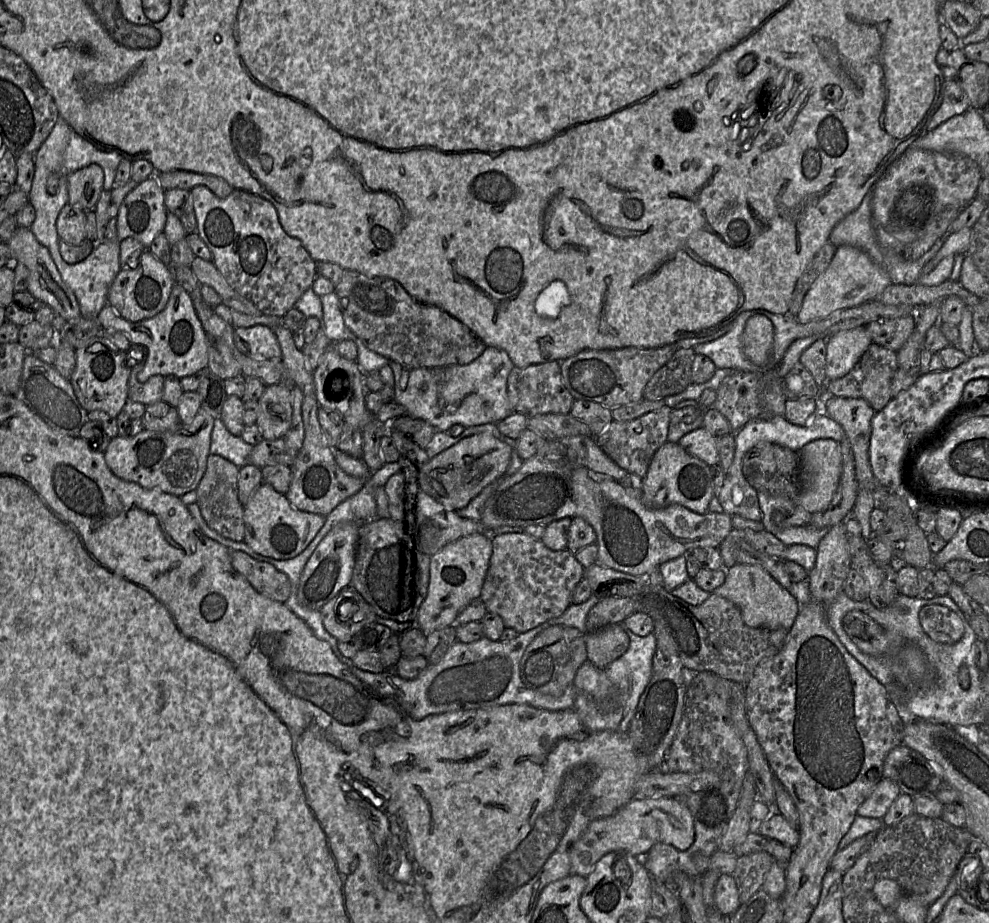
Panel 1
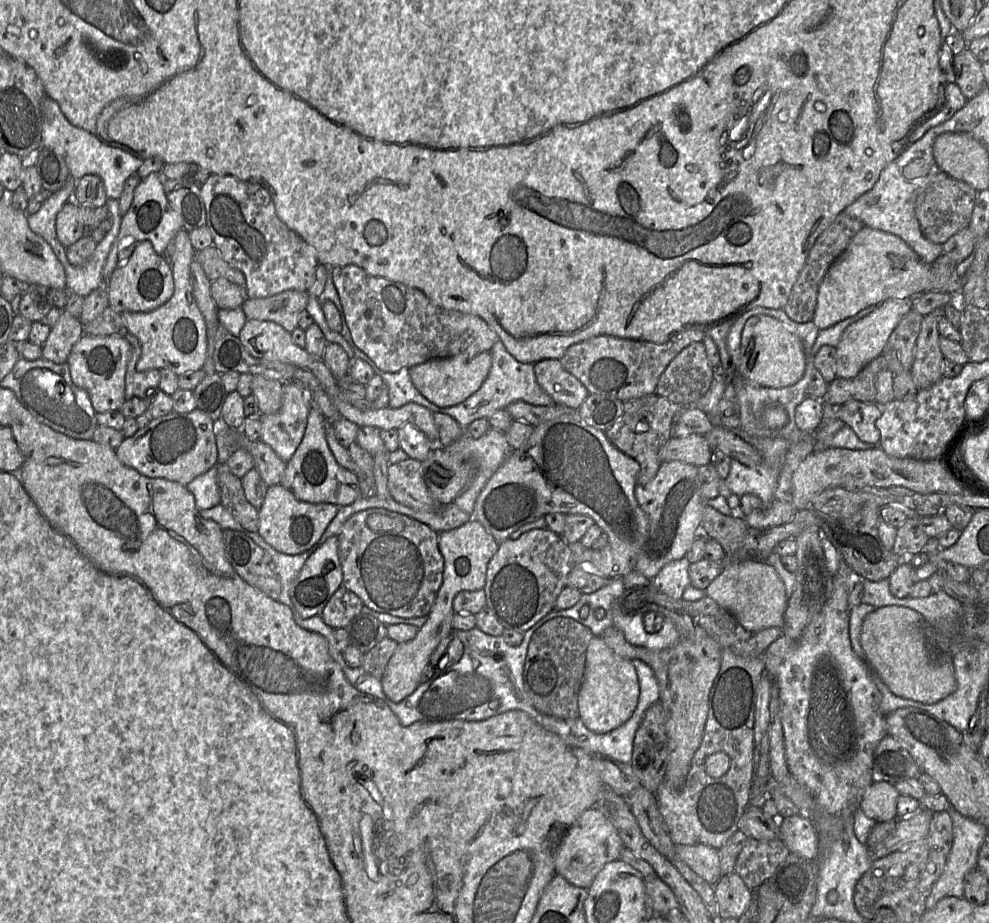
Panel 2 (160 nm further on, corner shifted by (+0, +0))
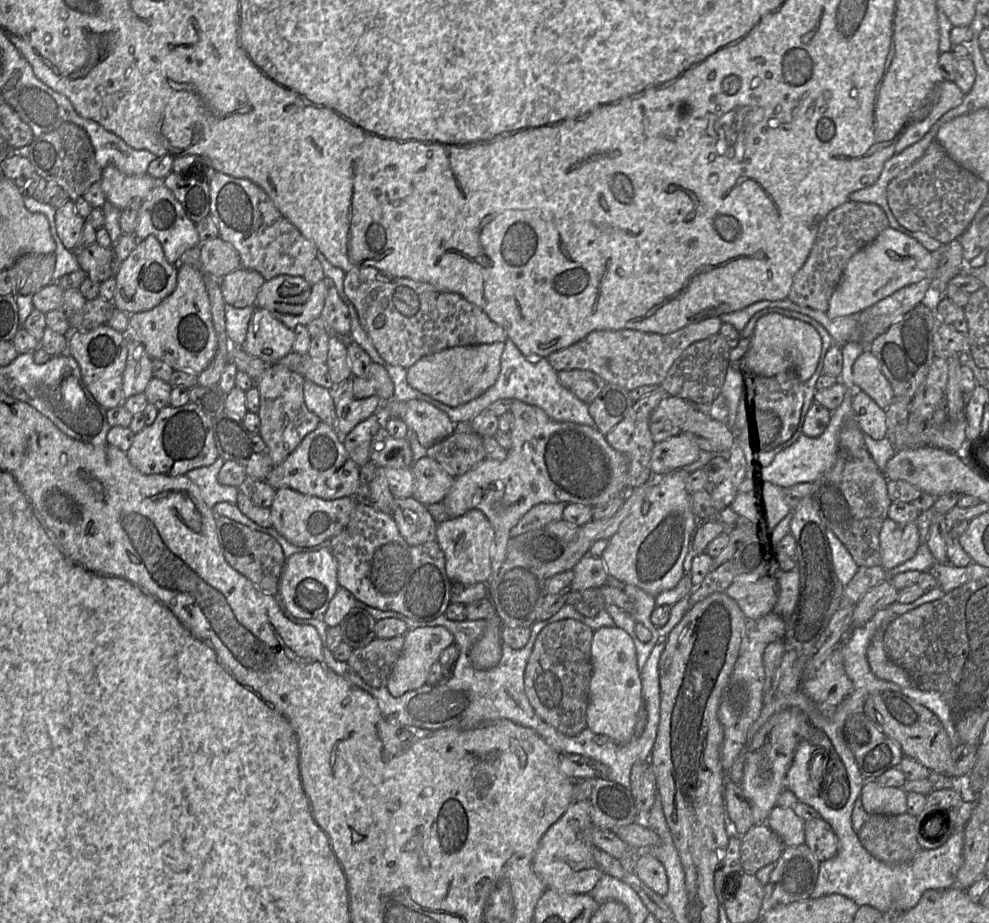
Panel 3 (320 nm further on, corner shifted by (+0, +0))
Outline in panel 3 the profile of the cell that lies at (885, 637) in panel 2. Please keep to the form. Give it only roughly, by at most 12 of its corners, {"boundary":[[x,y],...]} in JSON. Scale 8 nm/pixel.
{"boundary":[[885,628],[868,646],[867,660],[877,678],[917,688],[908,673],[886,654]]}

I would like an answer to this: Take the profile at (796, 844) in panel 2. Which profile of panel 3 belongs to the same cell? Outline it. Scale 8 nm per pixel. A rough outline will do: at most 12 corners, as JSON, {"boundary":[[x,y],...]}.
{"boundary":[[822,818],[804,823],[804,843],[820,862],[836,855],[838,839]]}

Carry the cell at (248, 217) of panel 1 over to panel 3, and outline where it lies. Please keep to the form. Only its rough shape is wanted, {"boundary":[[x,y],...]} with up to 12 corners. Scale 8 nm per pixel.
{"boundary":[[216,172],[209,215],[242,268],[304,275],[318,250],[260,186]]}

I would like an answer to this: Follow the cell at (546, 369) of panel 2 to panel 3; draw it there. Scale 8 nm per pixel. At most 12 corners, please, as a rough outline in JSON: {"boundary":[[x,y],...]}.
{"boundary":[[590,370],[558,371],[565,388],[586,404],[608,384]]}

